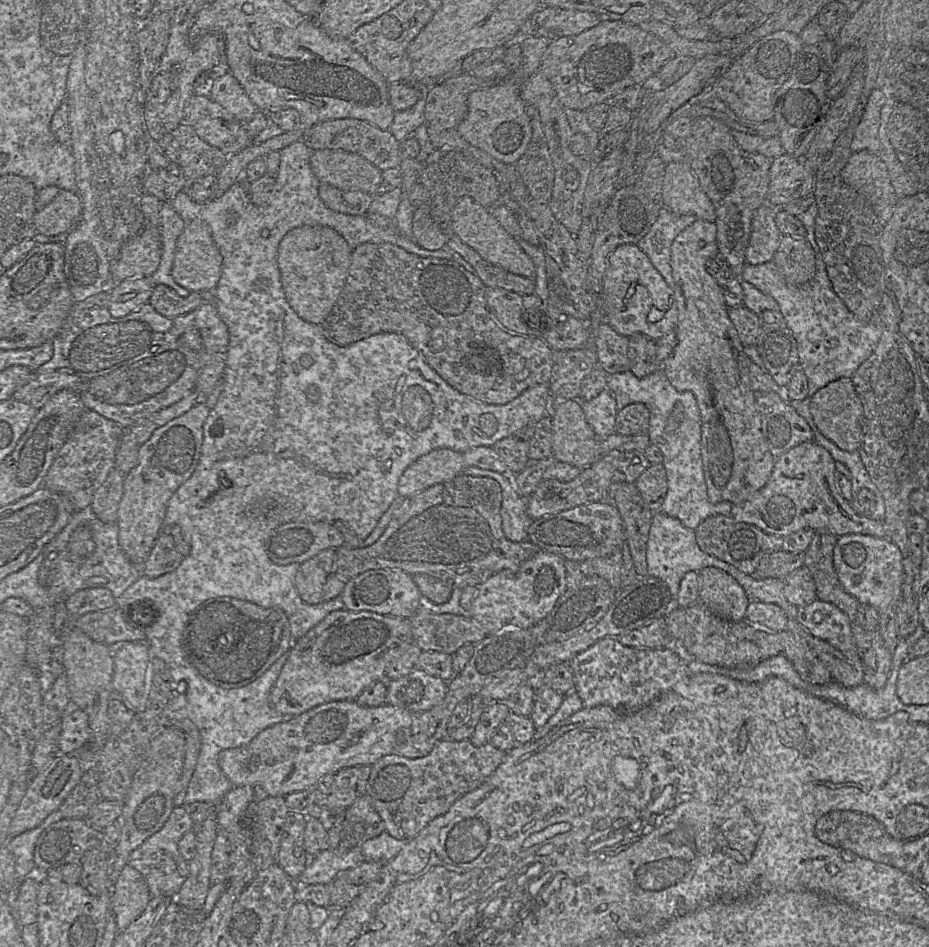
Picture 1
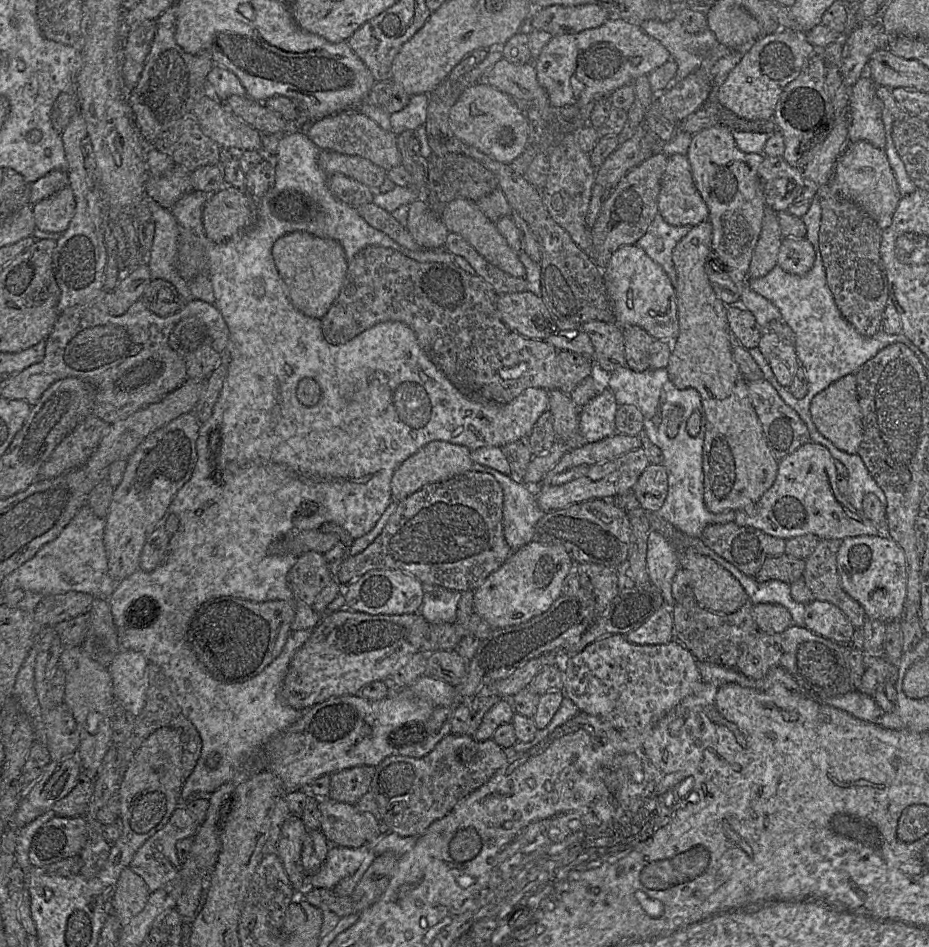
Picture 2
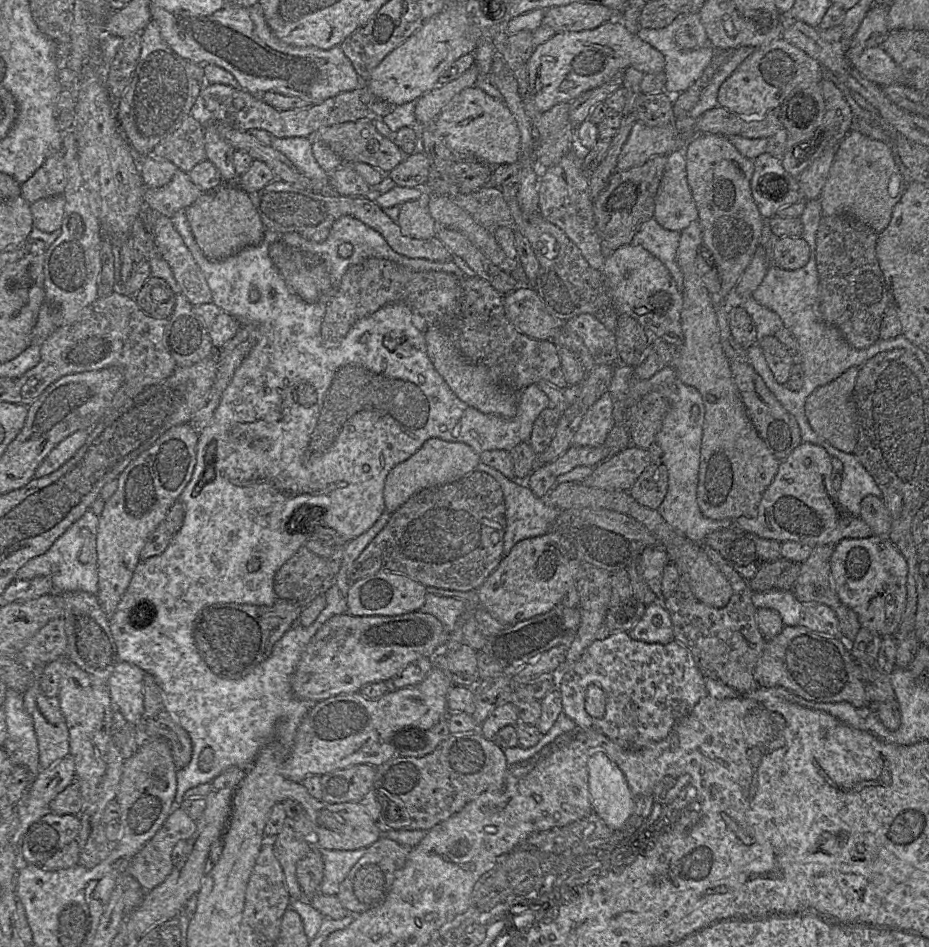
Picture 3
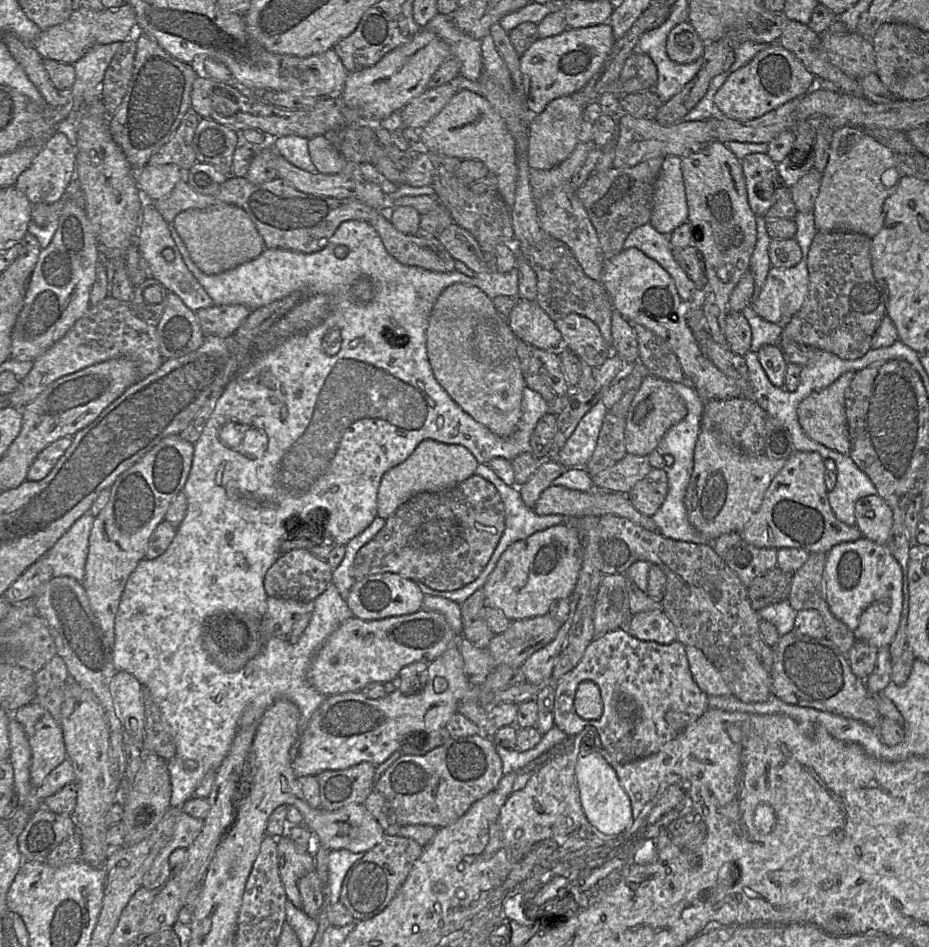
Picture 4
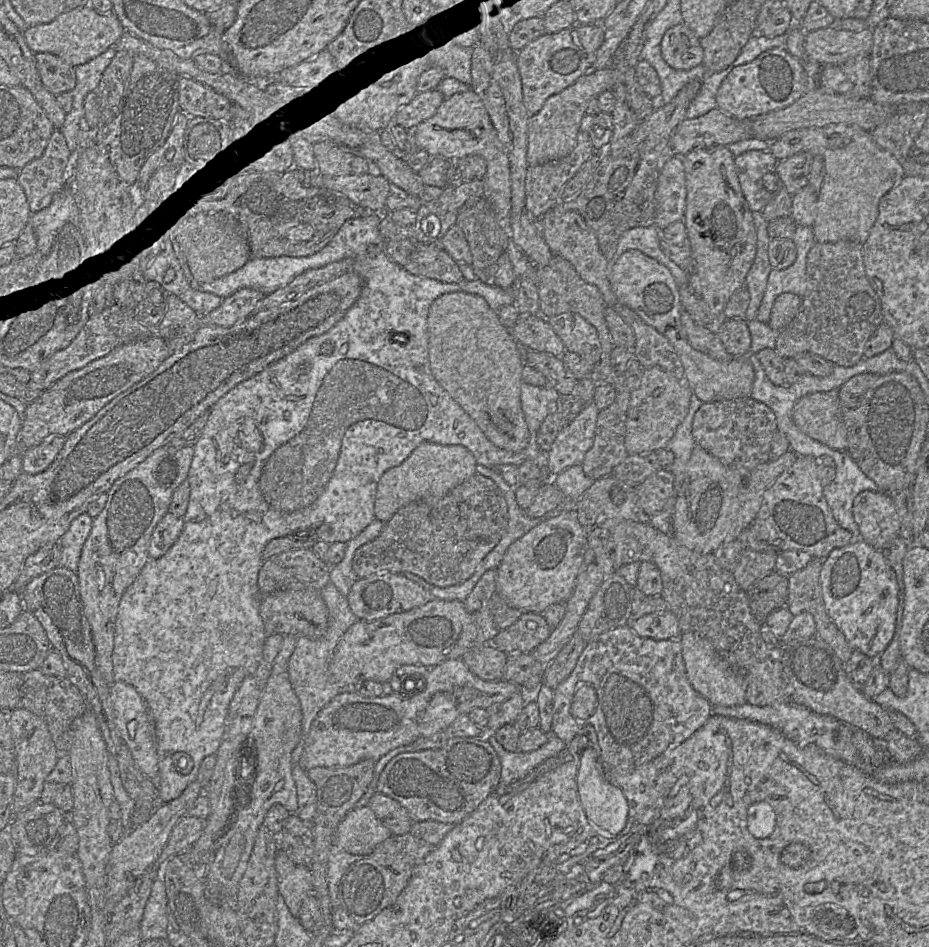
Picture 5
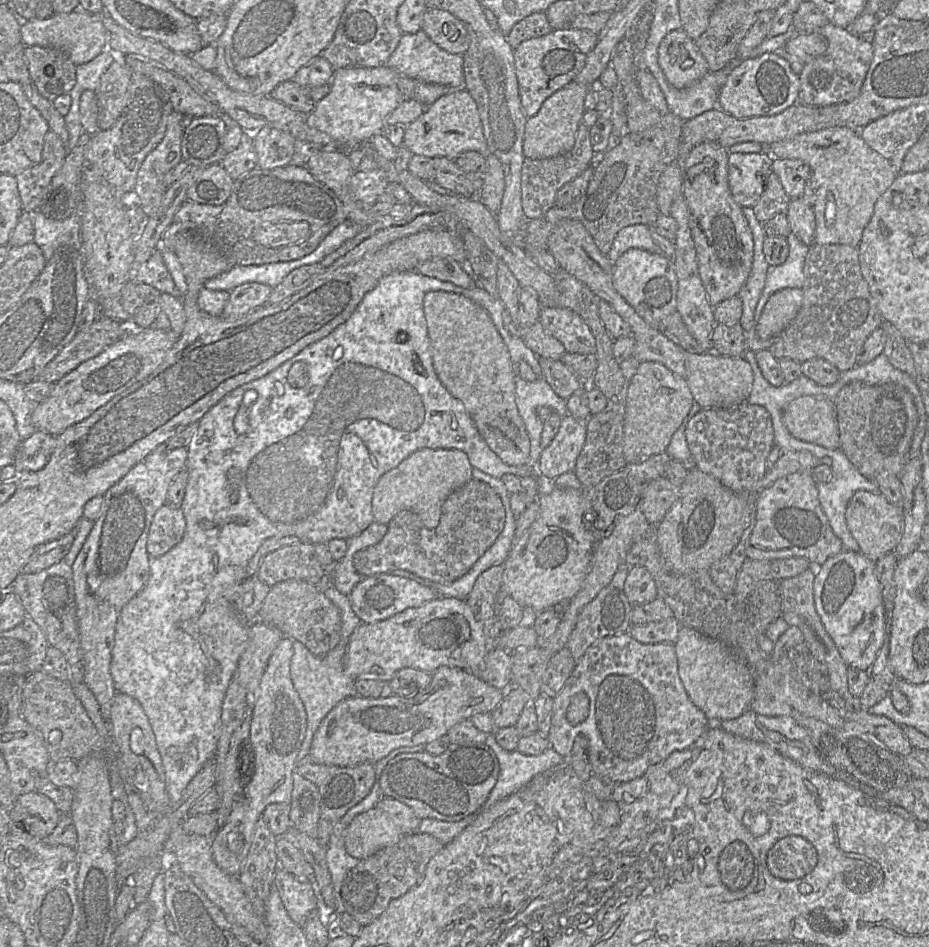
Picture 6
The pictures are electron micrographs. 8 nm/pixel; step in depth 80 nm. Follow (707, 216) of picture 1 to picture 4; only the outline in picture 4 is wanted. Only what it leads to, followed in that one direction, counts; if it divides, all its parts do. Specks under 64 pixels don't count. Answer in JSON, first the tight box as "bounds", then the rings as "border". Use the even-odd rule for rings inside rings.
{"bounds":[651,156,688,234],"border":[[[666,156],[655,182],[651,225],[660,233],[670,234],[687,222],[688,205],[682,175],[682,157]]]}

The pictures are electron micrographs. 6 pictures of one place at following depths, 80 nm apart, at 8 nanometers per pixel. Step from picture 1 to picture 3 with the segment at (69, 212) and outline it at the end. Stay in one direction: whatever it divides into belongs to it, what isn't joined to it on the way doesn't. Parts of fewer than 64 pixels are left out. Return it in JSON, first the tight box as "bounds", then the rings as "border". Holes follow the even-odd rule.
{"bounds":[30,195,64,232],"border":[[[64,195],[40,199],[30,204],[33,225],[43,232],[54,232],[61,229],[64,215]]]}

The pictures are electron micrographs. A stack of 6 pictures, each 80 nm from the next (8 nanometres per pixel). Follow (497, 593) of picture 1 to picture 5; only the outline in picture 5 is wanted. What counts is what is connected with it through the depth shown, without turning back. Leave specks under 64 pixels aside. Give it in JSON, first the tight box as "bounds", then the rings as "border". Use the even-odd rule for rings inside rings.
{"bounds":[497,510,587,614],"border":[[[555,510],[554,517],[545,519],[510,545],[497,568],[497,593],[512,607],[523,613],[542,614],[554,604],[565,604],[571,597],[582,568],[587,546],[587,534],[573,510]]]}

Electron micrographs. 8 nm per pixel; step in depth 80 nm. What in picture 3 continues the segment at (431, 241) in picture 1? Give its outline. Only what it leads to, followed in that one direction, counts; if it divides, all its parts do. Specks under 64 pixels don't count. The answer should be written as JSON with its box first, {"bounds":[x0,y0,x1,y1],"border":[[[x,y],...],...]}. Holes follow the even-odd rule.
{"bounds":[397,194,439,239],"border":[[[422,194],[418,200],[408,201],[400,206],[397,224],[404,235],[416,239],[437,236],[439,225],[427,208],[429,197]]]}

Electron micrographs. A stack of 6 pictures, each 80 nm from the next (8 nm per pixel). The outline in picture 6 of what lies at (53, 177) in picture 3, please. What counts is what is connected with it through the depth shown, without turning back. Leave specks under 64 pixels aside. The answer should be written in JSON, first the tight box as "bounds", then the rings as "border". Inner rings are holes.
{"bounds":[16,129,68,212],"border":[[[50,129],[44,136],[42,160],[16,175],[23,210],[34,212],[41,207],[54,175],[62,167],[68,148]]]}

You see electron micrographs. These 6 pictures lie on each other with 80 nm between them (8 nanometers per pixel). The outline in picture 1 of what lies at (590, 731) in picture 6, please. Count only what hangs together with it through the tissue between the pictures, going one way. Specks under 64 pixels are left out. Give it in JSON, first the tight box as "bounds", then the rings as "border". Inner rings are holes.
{"bounds":[568,636,695,713],"border":[[[605,636],[599,639],[594,644],[586,648],[584,651],[575,655],[569,661],[568,664],[573,673],[574,691],[576,691],[578,696],[581,698],[583,702],[583,707],[590,708],[590,707],[596,707],[601,705],[607,705],[623,713],[634,713],[641,710],[642,708],[646,707],[651,702],[653,702],[661,694],[673,688],[681,679],[686,677],[688,674],[695,674],[695,673],[689,673],[687,664],[670,648],[666,648],[666,647],[648,648],[648,647],[626,646],[619,641],[618,636]]]}

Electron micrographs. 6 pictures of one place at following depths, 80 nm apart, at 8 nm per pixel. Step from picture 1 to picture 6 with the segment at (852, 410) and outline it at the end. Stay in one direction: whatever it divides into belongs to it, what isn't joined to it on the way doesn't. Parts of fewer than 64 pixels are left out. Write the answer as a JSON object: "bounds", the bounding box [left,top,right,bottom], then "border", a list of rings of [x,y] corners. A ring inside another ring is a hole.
{"bounds":[782,396,839,449],"border":[[[802,396],[783,409],[782,422],[802,441],[828,449],[839,449],[839,431],[834,401],[822,396]]]}

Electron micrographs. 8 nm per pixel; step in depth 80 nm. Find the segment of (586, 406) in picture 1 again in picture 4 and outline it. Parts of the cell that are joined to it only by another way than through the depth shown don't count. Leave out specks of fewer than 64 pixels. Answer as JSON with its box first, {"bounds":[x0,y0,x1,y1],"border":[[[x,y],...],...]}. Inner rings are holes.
{"bounds":[550,400,609,468],"border":[[[600,400],[581,418],[577,427],[568,438],[564,446],[550,458],[556,459],[565,468],[585,467],[594,453],[597,439],[601,430],[605,415],[609,410]]]}

